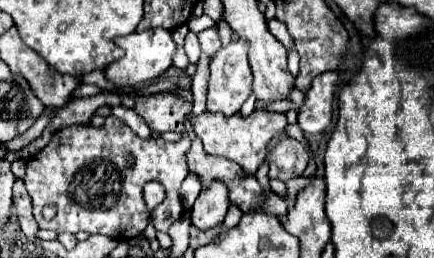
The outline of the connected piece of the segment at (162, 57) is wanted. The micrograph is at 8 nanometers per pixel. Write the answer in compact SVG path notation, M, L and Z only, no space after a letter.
M160 27L158 29L150 29L150 31L130 33L126 37L114 39L114 43L124 49L124 55L118 61L114 61L112 65L106 67L106 77L112 83L122 85L122 87L144 83L144 81L150 81L150 79L160 77L172 65L172 53L176 49L176 43L174 43L170 31L160 29Z

